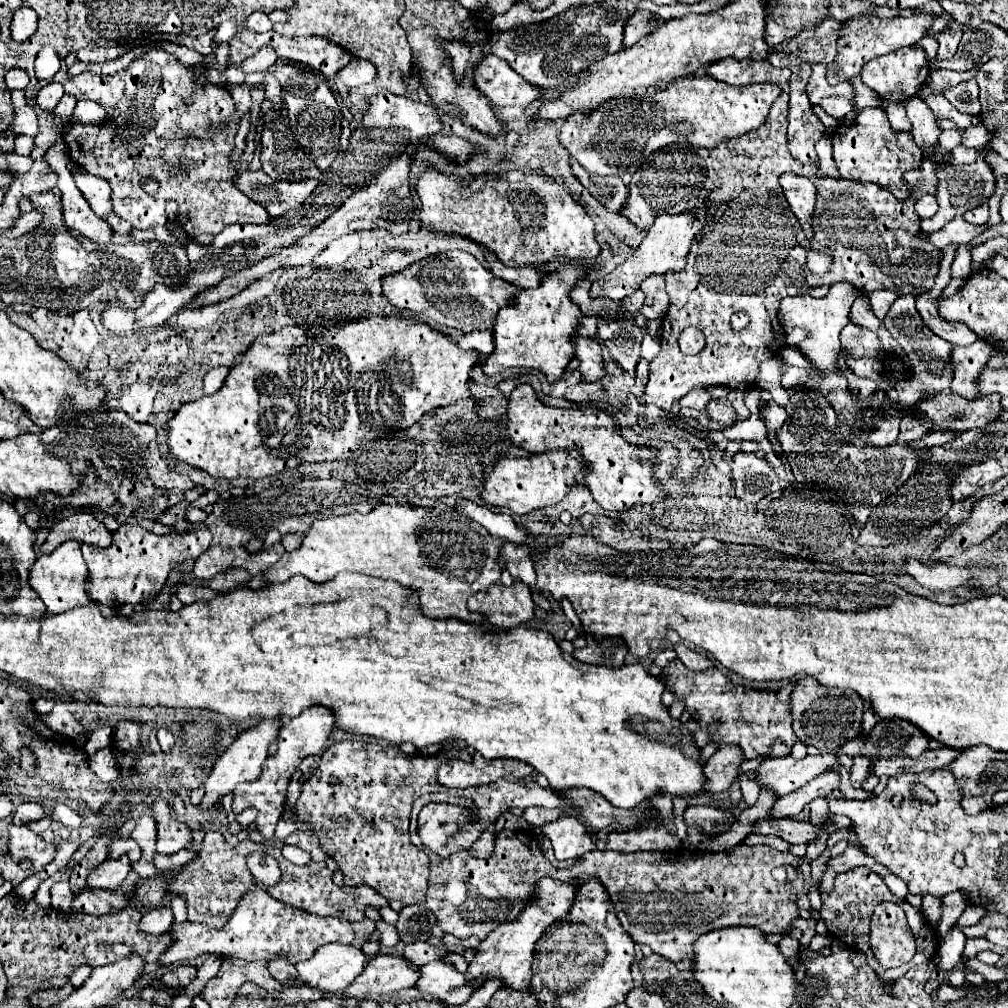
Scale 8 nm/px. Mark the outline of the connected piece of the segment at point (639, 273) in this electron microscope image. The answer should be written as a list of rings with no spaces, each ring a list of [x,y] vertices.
[[[700,197],[696,207],[690,211],[674,213],[674,215],[670,215],[670,213],[658,215],[654,225],[648,229],[644,241],[630,253],[630,257],[622,265],[618,265],[612,273],[600,277],[598,281],[592,281],[590,295],[620,301],[620,299],[632,295],[648,275],[666,273],[666,271],[680,271],[688,261],[688,253],[690,253],[690,245],[692,245],[694,235],[702,229],[704,221],[706,221],[706,203],[708,203],[708,199]]]

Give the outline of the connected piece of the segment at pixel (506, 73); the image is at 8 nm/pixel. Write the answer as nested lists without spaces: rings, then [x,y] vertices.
[[[492,53],[486,55],[482,65],[478,65],[474,79],[478,89],[482,89],[498,107],[528,107],[544,93],[544,89],[524,81],[506,61],[494,57]]]

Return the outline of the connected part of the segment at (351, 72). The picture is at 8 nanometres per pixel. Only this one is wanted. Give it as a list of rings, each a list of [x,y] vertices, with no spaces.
[[[354,57],[346,67],[342,67],[338,71],[338,77],[348,87],[360,87],[360,85],[366,85],[366,83],[374,81],[374,77],[376,77],[376,65],[370,63],[370,61],[366,61],[366,59]]]

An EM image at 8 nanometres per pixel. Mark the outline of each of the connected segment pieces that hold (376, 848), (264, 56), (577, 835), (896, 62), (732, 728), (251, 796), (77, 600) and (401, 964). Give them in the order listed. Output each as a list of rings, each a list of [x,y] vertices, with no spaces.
[[[348,739],[334,743],[322,753],[322,759],[314,773],[302,781],[302,791],[296,801],[298,821],[308,823],[312,833],[318,837],[320,849],[338,863],[338,869],[344,873],[346,885],[370,885],[388,901],[402,901],[404,905],[422,903],[426,895],[429,878],[429,858],[422,849],[412,845],[408,835],[412,803],[432,791],[446,791],[438,783],[438,769],[442,763],[454,759],[472,761],[468,751],[452,751],[448,755],[404,755],[394,745],[382,745],[376,741]]]
[[[263,46],[252,59],[246,59],[240,65],[234,67],[245,74],[255,72],[261,73],[275,64],[277,59],[278,55],[273,54],[273,49],[270,46]]]
[[[562,817],[554,823],[544,825],[544,833],[550,837],[558,861],[576,859],[594,849],[594,843],[584,825],[574,817]]]
[[[914,45],[914,47],[902,47],[894,53],[882,55],[882,57],[874,57],[872,61],[868,61],[864,65],[860,75],[862,75],[862,81],[870,89],[874,89],[880,97],[890,99],[890,101],[904,101],[904,99],[918,93],[918,89],[926,81],[928,73],[930,73],[930,65],[928,65],[928,59],[926,59],[926,51],[918,45]]]
[[[674,659],[674,665],[664,667],[666,687],[674,691],[676,697],[684,699],[686,709],[692,715],[700,717],[702,727],[712,721],[720,721],[722,727],[712,737],[718,745],[738,745],[742,747],[744,759],[754,759],[758,755],[768,757],[770,745],[774,739],[782,739],[788,747],[794,745],[794,731],[792,731],[792,711],[790,701],[778,701],[776,691],[760,691],[746,685],[732,683],[720,669],[710,667],[702,673],[694,673],[688,669],[680,659]]]
[[[312,705],[310,709],[304,709],[298,717],[288,719],[286,725],[282,725],[280,733],[278,733],[278,751],[274,753],[274,757],[270,755],[264,761],[262,773],[254,779],[254,781],[246,781],[240,783],[234,791],[234,803],[232,809],[234,813],[244,811],[246,807],[256,807],[258,809],[258,817],[256,817],[256,825],[262,833],[264,839],[274,839],[274,827],[280,821],[280,815],[284,811],[286,805],[286,787],[292,779],[292,773],[296,771],[296,767],[300,765],[300,761],[308,755],[318,755],[324,751],[326,741],[330,739],[332,731],[336,729],[336,721],[334,721],[334,713],[330,709],[324,709],[320,705]]]
[[[64,541],[62,545],[56,547],[54,553],[50,555],[42,555],[36,559],[36,563],[30,569],[30,585],[32,589],[38,593],[38,597],[44,601],[48,613],[64,613],[68,609],[74,607],[82,607],[82,605],[96,605],[98,611],[105,617],[111,617],[116,614],[116,608],[104,607],[98,601],[92,601],[84,589],[84,585],[88,583],[88,567],[82,559],[82,551],[80,551],[80,543],[78,541]]]
[[[376,955],[368,961],[366,969],[354,979],[354,983],[340,993],[342,997],[382,997],[412,987],[418,981],[420,969],[412,965],[404,955]]]

